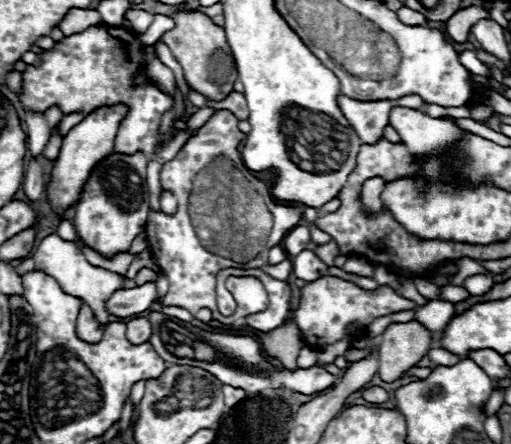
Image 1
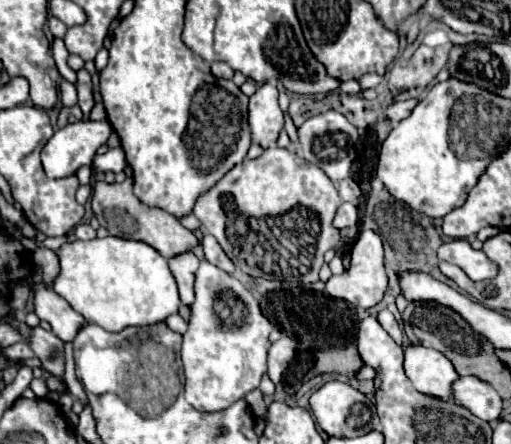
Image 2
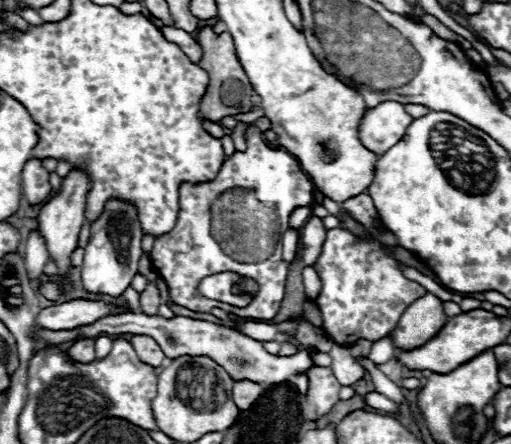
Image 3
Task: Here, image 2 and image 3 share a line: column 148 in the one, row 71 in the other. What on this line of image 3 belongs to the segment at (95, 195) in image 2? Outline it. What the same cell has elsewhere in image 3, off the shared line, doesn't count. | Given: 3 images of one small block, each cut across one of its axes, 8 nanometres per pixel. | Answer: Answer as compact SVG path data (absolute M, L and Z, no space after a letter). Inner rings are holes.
M200 28L198 30L200 38L198 38L198 44L202 46L204 54L202 54L202 60L198 62L200 68L208 70L208 78L210 78L210 84L208 84L208 90L202 98L202 104L200 104L200 110L202 110L202 116L206 120L212 120L212 122L220 122L222 118L226 116L238 116L238 114L244 114L244 112L250 112L254 108L254 104L250 102L250 96L254 94L254 88L236 56L236 48L234 48L234 40L228 32L216 36L212 32L212 28Z

